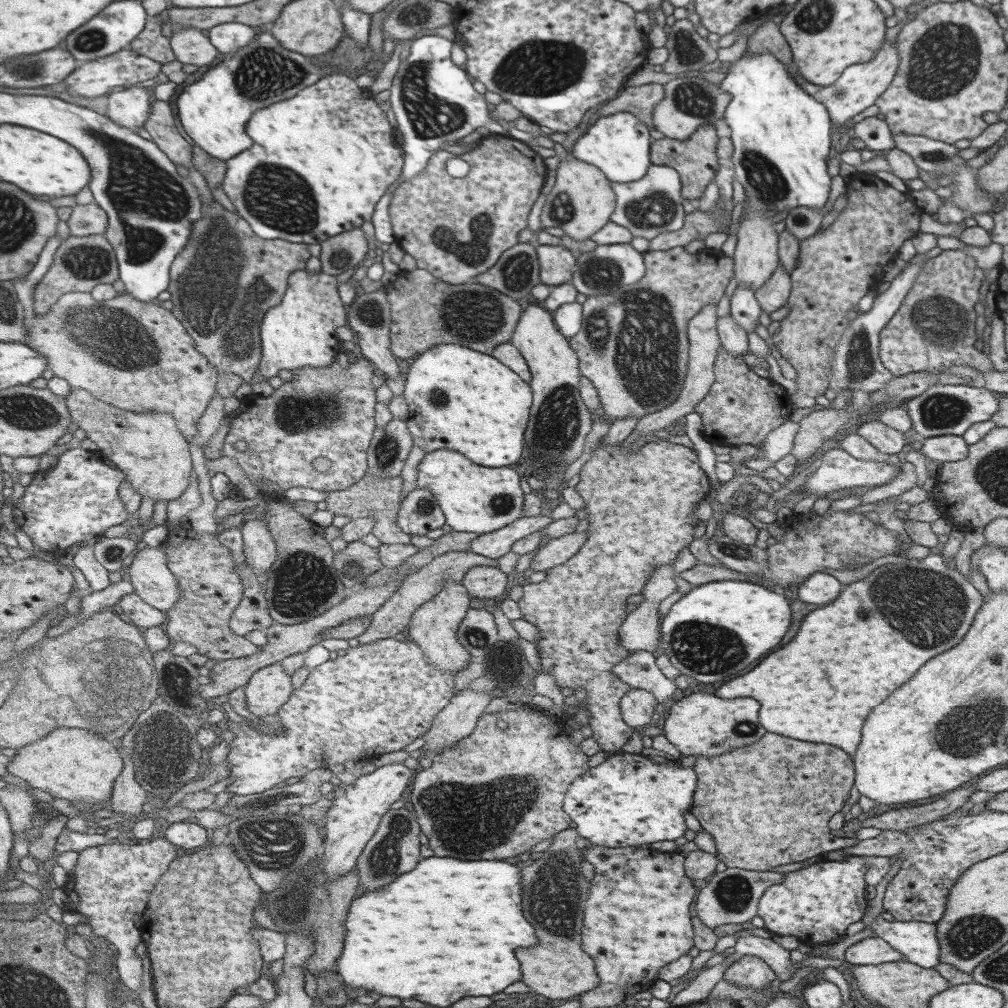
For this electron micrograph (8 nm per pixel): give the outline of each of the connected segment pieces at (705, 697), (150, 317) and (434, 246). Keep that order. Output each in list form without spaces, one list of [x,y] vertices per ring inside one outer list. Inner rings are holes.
[[[695,692],[666,706],[660,727],[664,737],[683,757],[715,757],[734,749],[753,745],[765,730],[757,720],[759,702],[753,698],[719,698],[718,695]]]
[[[79,291],[63,294],[46,314],[26,318],[24,323],[29,331],[26,344],[44,354],[52,376],[67,380],[71,389],[91,390],[106,404],[137,414],[173,414],[187,439],[198,433],[199,418],[220,384],[218,370],[199,353],[194,338],[172,310],[141,302],[128,292],[99,302],[95,294]]]
[[[490,134],[477,141],[475,148],[467,153],[448,148],[437,150],[419,176],[402,181],[395,189],[390,213],[397,243],[416,260],[418,269],[431,271],[441,281],[451,285],[459,281],[472,281],[477,274],[491,269],[505,250],[520,243],[519,234],[523,234],[523,230],[527,230],[530,225],[533,202],[543,196],[541,188],[547,184],[547,174],[551,174],[547,158],[539,156],[524,141],[511,136]],[[456,156],[469,164],[471,172],[467,178],[449,178],[449,175],[441,172],[444,162]]]

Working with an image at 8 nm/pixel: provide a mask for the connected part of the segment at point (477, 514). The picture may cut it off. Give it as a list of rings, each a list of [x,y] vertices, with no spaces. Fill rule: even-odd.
[[[439,449],[426,453],[416,466],[416,470],[418,476],[416,486],[426,488],[434,494],[446,514],[447,524],[455,531],[482,535],[502,529],[503,526],[510,525],[511,522],[517,521],[521,516],[523,492],[519,488],[519,476],[511,468],[479,466],[476,462],[469,460],[465,454],[461,454],[461,452]]]

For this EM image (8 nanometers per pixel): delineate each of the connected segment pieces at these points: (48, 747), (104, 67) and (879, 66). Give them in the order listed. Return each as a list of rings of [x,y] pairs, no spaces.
[[[59,727],[57,730],[53,730],[49,734],[46,734],[43,737],[43,740],[38,740],[31,745],[23,746],[23,748],[16,750],[16,755],[12,758],[12,761],[7,765],[7,772],[9,772],[14,777],[18,777],[21,780],[25,780],[31,787],[39,789],[45,793],[48,793],[52,797],[64,798],[67,799],[73,806],[83,810],[82,806],[87,801],[99,801],[105,802],[105,800],[109,800],[114,794],[114,787],[116,782],[121,776],[123,770],[125,768],[123,754],[116,748],[115,742],[109,740],[105,735],[96,733],[95,730],[91,732],[91,729],[82,729],[77,727]]]
[[[127,48],[120,50],[118,53],[85,62],[81,68],[71,73],[63,83],[67,85],[67,92],[73,94],[73,96],[81,95],[88,100],[92,100],[102,94],[110,95],[121,88],[152,83],[155,80],[155,76],[159,76],[162,73],[163,65],[162,62],[153,60],[148,56],[138,53],[136,50]]]
[[[893,40],[883,42],[882,48],[874,54],[870,61],[847,66],[847,69],[843,70],[841,77],[833,85],[821,87],[814,97],[826,107],[828,114],[838,128],[841,124],[845,124],[849,118],[857,116],[861,110],[869,108],[875,102],[875,99],[889,86],[898,64],[899,55],[896,42]]]

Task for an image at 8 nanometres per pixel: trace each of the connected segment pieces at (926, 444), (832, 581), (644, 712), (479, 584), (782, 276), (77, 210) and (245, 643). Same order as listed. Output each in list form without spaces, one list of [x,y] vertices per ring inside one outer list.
[[[930,436],[922,440],[919,451],[931,461],[954,463],[966,457],[969,446],[960,436]]]
[[[823,570],[811,574],[792,590],[797,592],[797,598],[807,604],[825,604],[837,598],[843,585],[833,576],[823,573]]]
[[[629,689],[621,698],[622,718],[627,726],[634,730],[643,728],[651,720],[651,714],[657,703],[651,692]]]
[[[474,566],[465,576],[463,584],[468,588],[471,596],[486,598],[489,601],[508,589],[513,581],[510,575],[506,575],[495,567]]]
[[[779,264],[769,276],[769,280],[761,288],[754,290],[753,298],[757,300],[763,312],[775,312],[786,304],[790,296],[789,276],[790,274]]]
[[[96,202],[76,205],[67,224],[73,236],[105,235],[108,229],[108,214]]]
[[[196,473],[193,475],[194,477],[190,481],[190,488],[167,505],[167,516],[171,522],[169,524],[170,535],[163,547],[169,567],[177,575],[180,582],[182,597],[167,613],[169,619],[164,627],[174,641],[187,642],[187,644],[191,644],[197,649],[199,654],[204,654],[209,659],[215,659],[217,662],[253,656],[260,646],[253,644],[251,640],[247,640],[247,638],[235,634],[233,631],[236,622],[234,612],[244,599],[244,584],[240,574],[236,571],[231,552],[226,547],[223,547],[223,554],[219,554],[219,556],[213,554],[213,546],[219,544],[218,531],[215,533],[199,533],[193,530],[193,526],[189,524],[189,512],[203,504],[203,494],[199,492],[201,490],[201,482],[199,482],[198,477],[195,477],[197,476]]]

